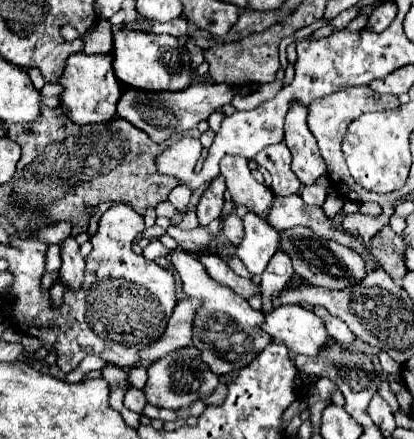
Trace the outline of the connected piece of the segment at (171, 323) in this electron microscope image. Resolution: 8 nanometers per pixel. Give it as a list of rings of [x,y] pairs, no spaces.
[[[184,298],[182,302],[178,302],[174,308],[174,314],[168,320],[164,336],[160,336],[160,340],[156,340],[154,344],[150,344],[146,350],[140,352],[138,366],[148,368],[154,360],[166,356],[168,352],[192,344],[192,324],[194,324],[198,306],[200,306],[198,300]]]

